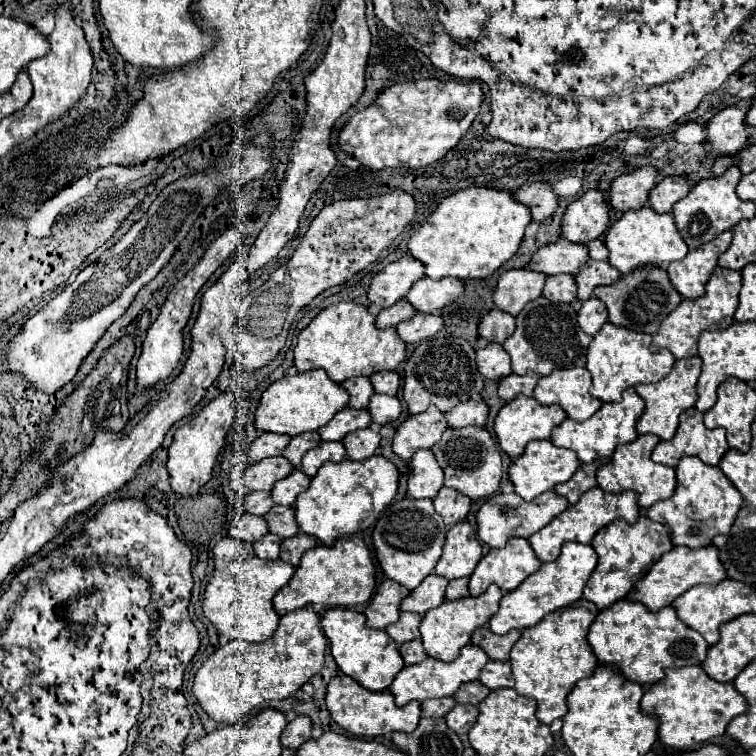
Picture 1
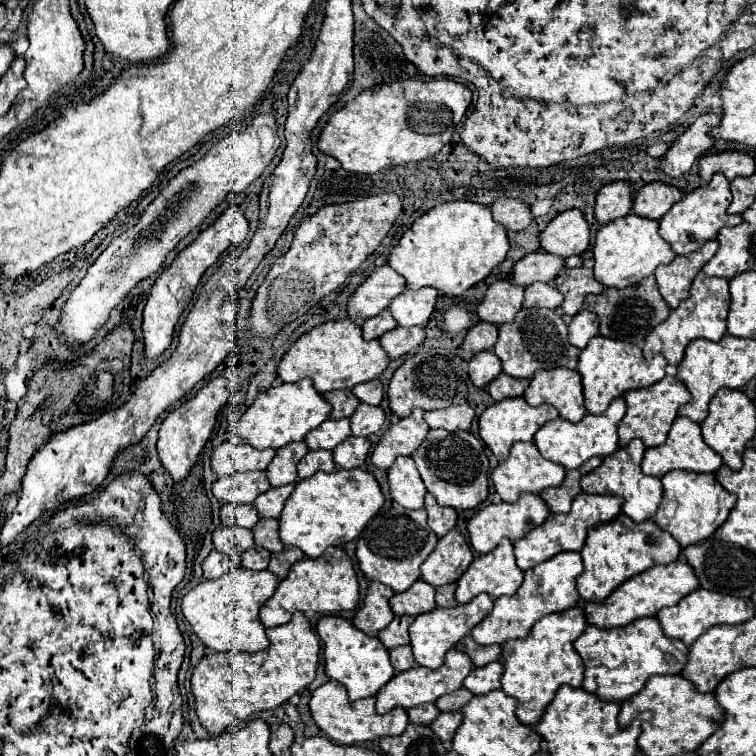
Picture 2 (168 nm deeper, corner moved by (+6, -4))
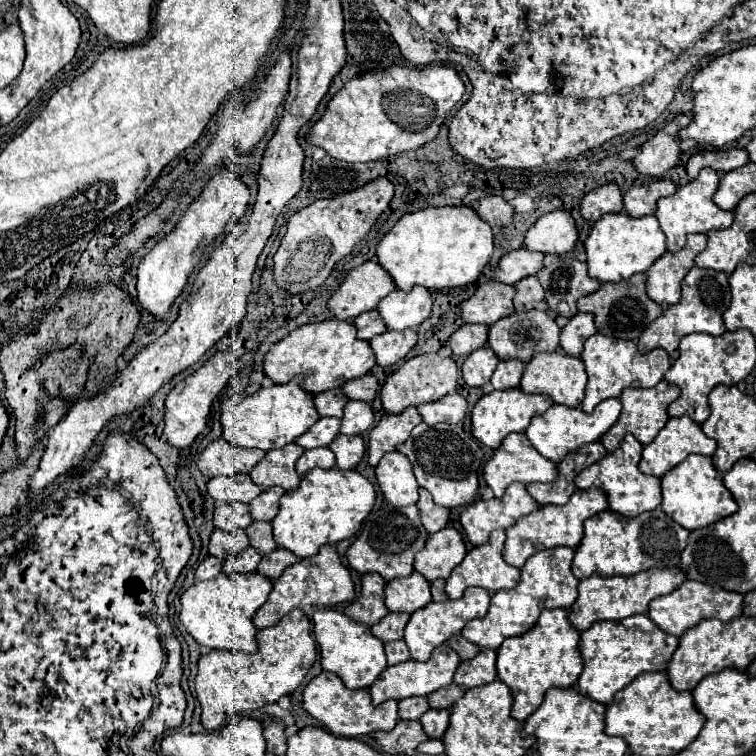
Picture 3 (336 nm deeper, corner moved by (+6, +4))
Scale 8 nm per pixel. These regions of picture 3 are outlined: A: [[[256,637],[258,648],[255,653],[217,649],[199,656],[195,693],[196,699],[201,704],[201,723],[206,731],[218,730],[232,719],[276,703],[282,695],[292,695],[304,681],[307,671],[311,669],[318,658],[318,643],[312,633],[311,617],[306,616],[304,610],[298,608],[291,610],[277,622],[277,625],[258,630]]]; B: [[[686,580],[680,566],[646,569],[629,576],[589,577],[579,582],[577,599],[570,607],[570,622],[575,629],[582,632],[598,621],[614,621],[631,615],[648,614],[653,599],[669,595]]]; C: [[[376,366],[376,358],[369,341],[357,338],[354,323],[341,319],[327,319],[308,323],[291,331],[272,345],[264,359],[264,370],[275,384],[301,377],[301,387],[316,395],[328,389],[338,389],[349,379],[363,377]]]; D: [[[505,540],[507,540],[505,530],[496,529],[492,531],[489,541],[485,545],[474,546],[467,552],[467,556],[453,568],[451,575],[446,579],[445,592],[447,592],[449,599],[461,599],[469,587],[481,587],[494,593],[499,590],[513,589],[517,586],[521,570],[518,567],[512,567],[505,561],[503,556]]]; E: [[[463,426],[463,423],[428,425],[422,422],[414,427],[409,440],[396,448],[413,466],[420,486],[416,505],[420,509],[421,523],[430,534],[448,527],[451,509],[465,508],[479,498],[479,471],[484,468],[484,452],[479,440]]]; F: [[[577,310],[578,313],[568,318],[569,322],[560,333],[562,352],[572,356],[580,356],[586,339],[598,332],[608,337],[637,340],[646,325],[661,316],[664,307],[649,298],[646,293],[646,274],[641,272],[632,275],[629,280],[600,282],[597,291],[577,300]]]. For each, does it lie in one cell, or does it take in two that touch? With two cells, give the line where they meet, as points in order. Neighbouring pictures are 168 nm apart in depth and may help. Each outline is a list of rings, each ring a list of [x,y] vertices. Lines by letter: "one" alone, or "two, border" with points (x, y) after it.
A: one
B: one
C: one
D: one
E: two, border (420, 488), (423, 487), (437, 504), (445, 506), (449, 510)
F: two, border (578, 312), (587, 311), (592, 314), (597, 332)

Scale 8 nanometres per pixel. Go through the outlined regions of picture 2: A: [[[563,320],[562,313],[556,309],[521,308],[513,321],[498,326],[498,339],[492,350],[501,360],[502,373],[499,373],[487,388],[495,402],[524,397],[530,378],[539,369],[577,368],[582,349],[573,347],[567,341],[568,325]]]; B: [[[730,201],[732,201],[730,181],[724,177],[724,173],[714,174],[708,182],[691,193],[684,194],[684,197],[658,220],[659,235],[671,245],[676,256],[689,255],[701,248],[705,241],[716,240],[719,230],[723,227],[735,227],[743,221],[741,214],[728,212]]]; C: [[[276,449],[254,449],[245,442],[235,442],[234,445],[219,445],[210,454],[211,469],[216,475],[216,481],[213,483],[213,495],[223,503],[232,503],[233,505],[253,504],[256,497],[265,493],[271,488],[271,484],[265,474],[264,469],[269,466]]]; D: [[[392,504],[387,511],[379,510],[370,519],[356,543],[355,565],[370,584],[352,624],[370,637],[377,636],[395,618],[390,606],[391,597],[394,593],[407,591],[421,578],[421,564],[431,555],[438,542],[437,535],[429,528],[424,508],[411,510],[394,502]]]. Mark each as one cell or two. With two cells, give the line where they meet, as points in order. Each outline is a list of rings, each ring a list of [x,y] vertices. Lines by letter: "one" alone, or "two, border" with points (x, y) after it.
A: two, border (502, 372), (504, 371), (511, 376), (529, 379)
B: one
C: two, border (263, 470), (235, 472), (228, 476), (216, 478)
D: two, border (370, 582), (373, 580), (382, 582), (394, 592)

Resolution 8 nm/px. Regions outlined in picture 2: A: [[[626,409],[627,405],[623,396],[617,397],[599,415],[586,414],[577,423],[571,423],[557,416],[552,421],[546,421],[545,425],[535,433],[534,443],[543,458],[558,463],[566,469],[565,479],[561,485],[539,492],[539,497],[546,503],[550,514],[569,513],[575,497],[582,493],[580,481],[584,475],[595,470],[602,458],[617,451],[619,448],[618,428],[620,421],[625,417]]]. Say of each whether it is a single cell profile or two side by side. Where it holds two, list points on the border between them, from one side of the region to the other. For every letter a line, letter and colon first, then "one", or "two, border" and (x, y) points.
A: two, border (600, 459), (596, 455), (592, 456), (576, 468), (566, 470)

